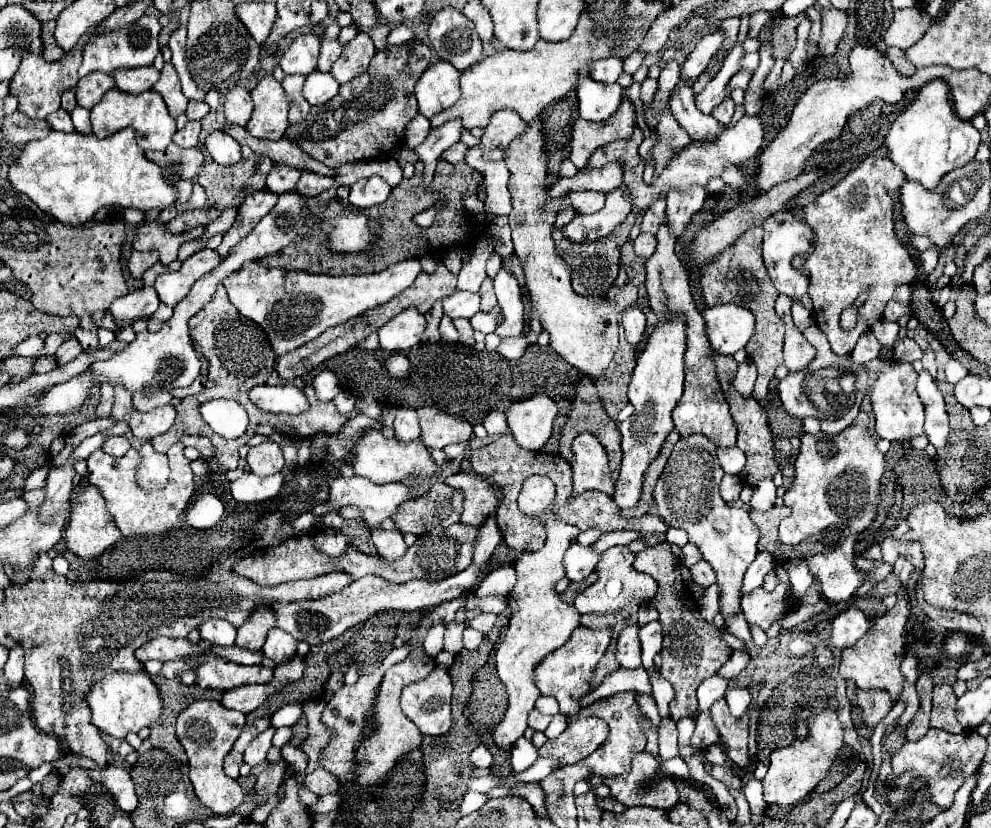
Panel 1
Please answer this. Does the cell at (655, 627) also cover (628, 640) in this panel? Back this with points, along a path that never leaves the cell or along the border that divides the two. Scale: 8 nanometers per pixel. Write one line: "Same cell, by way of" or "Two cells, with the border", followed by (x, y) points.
Two cells, with the border (640, 627), (639, 637), (641, 642), (642, 666)

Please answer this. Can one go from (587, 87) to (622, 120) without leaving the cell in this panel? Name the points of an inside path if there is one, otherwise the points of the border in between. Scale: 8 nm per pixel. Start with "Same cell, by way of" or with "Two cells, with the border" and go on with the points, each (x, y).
Two cells, with the border (579, 117), (592, 122), (608, 120), (613, 113), (616, 113), (623, 99)

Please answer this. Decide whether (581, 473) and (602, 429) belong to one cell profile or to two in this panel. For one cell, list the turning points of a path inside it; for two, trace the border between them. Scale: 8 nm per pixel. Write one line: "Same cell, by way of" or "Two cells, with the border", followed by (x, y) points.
Two cells, with the border (571, 463), (573, 463), (572, 442), (574, 438), (581, 433), (589, 432), (596, 436), (604, 450), (606, 450), (610, 476), (615, 481)

